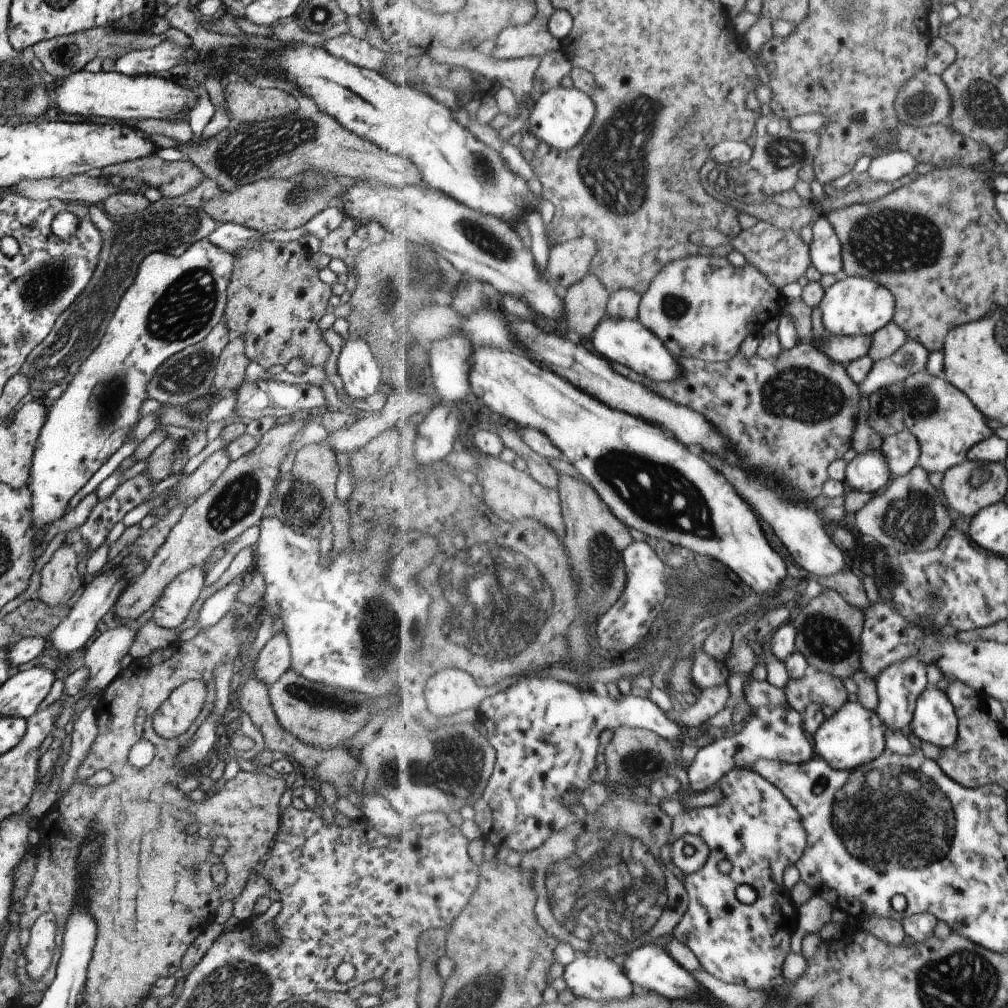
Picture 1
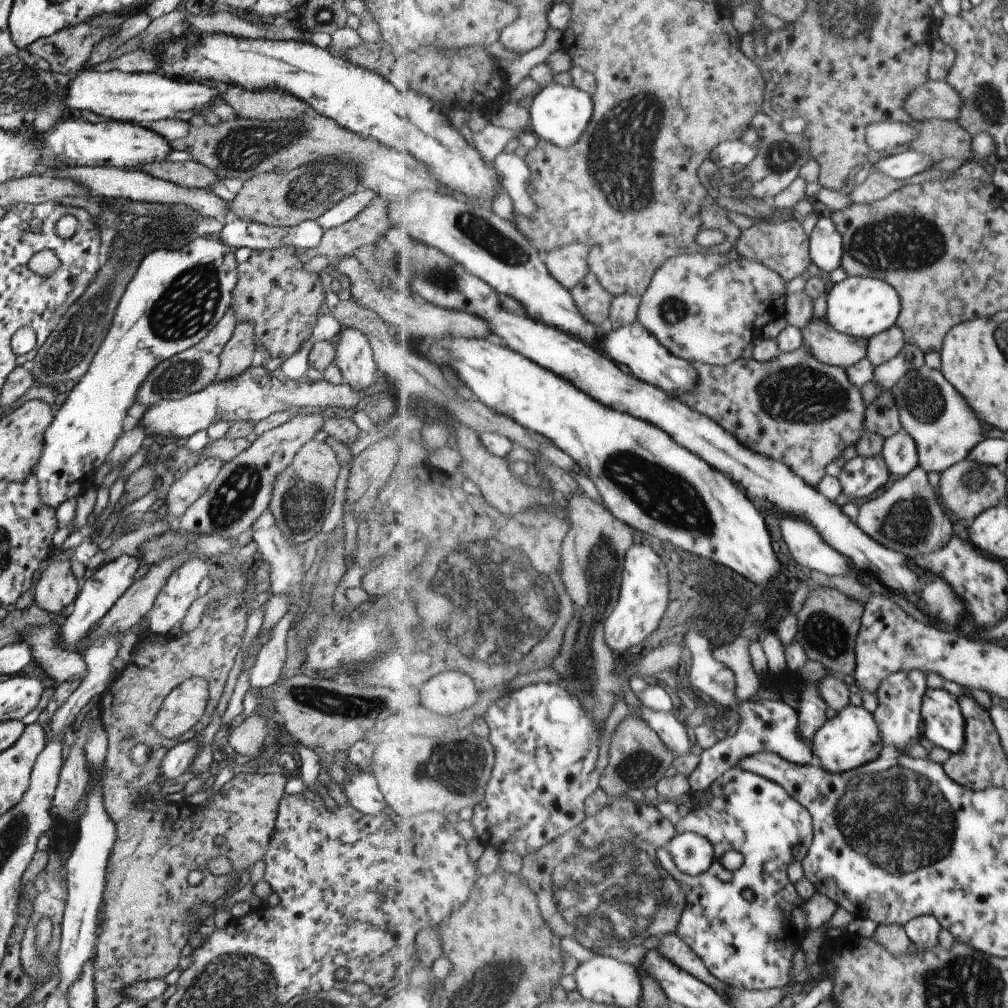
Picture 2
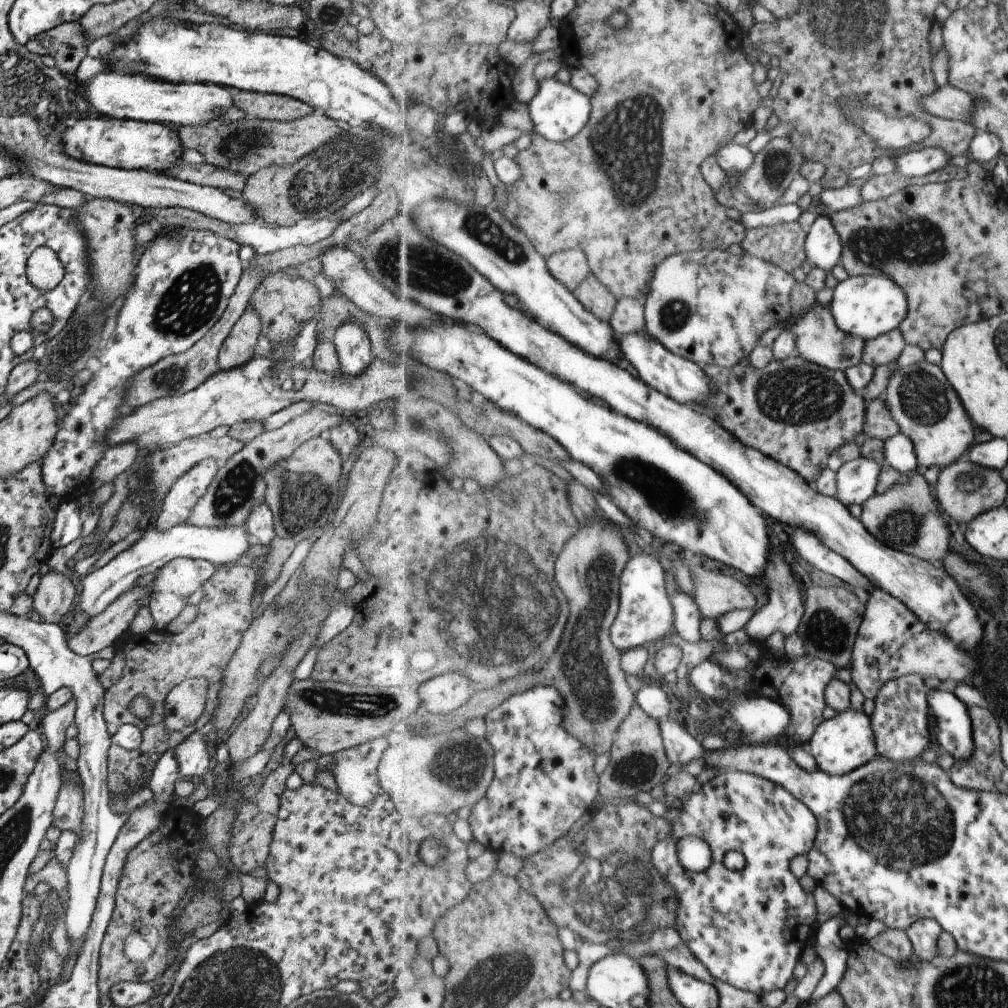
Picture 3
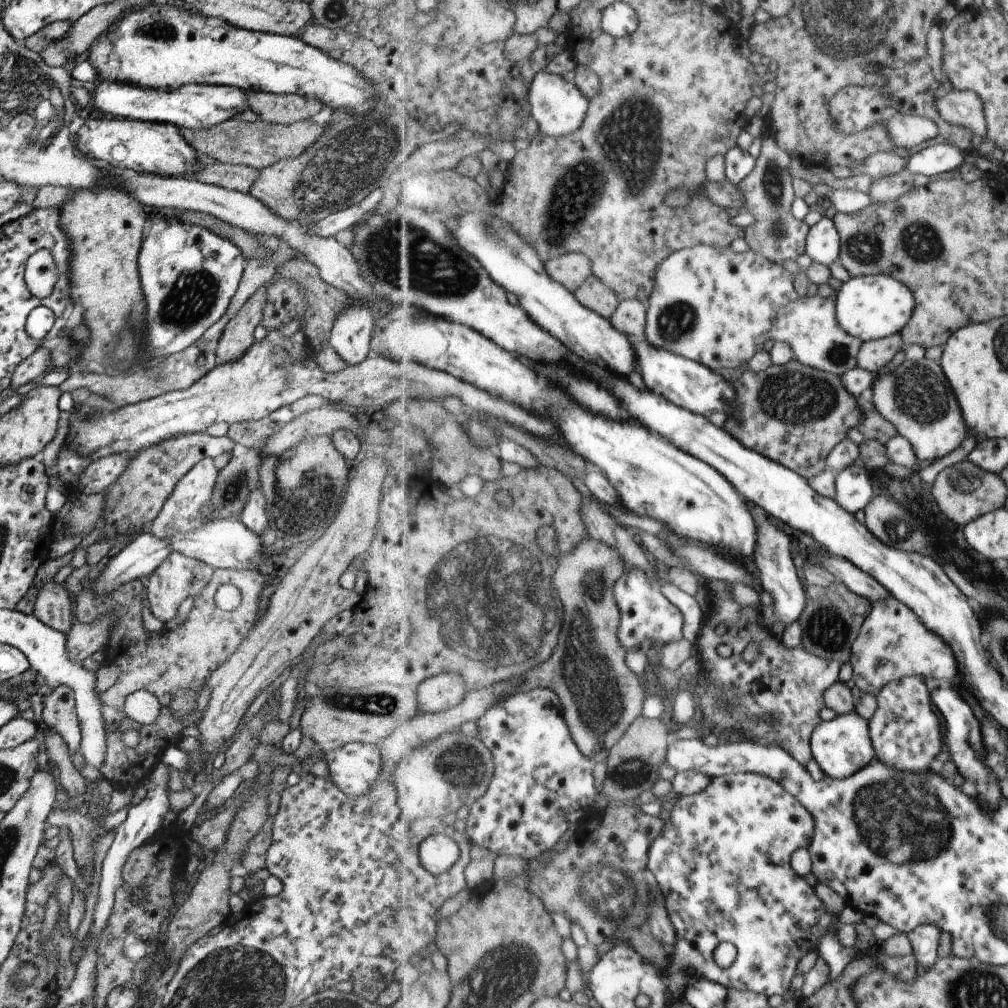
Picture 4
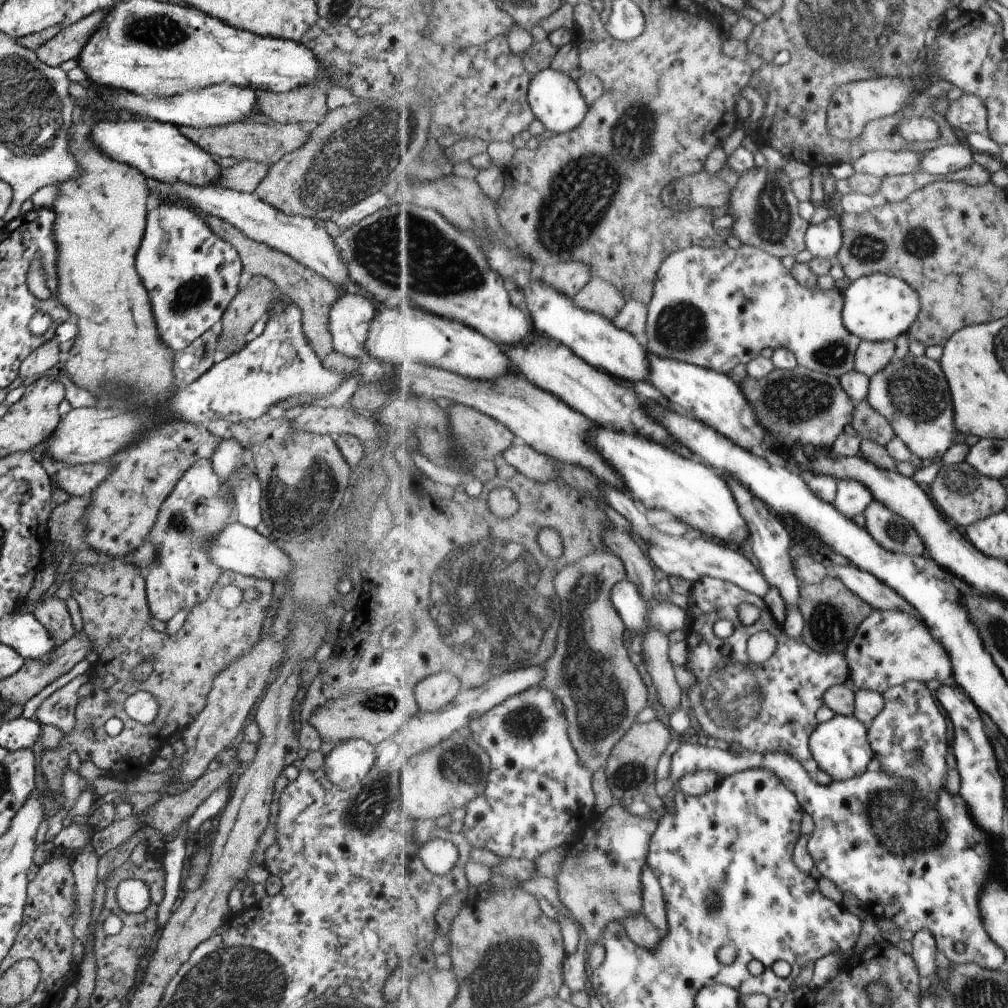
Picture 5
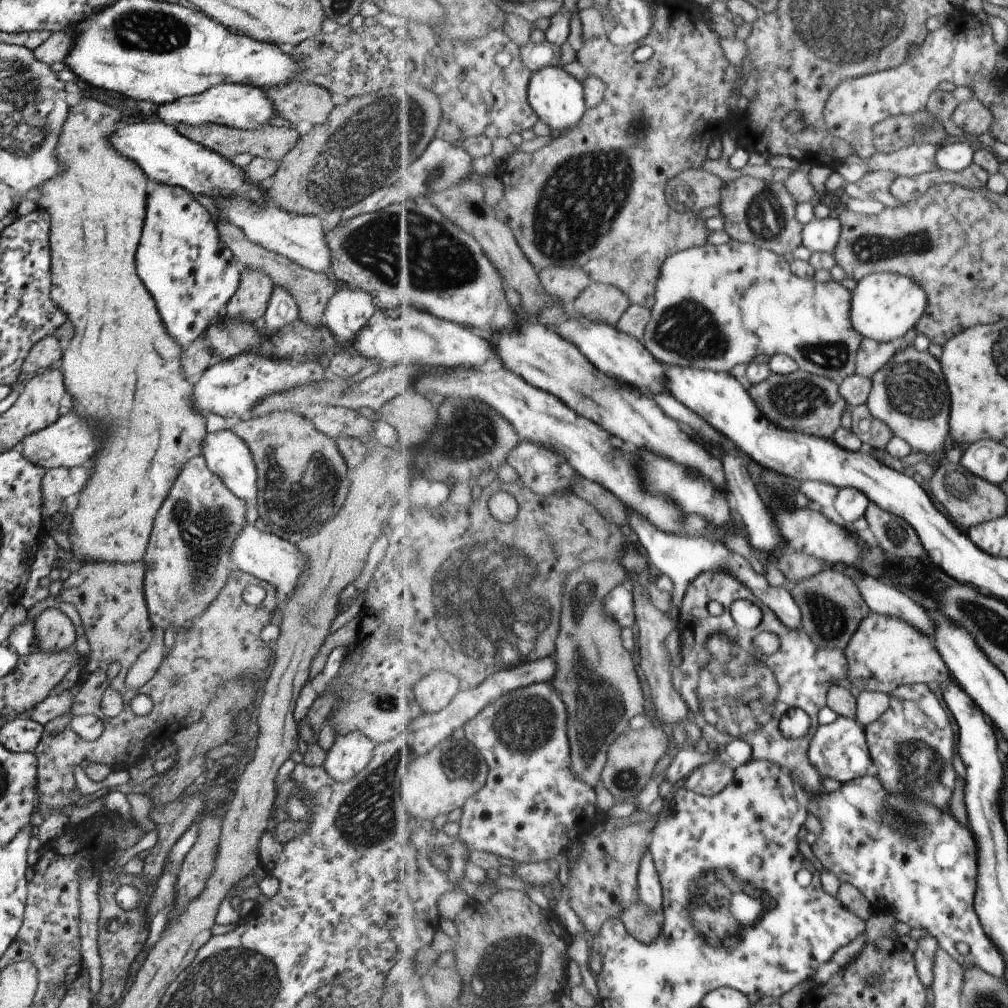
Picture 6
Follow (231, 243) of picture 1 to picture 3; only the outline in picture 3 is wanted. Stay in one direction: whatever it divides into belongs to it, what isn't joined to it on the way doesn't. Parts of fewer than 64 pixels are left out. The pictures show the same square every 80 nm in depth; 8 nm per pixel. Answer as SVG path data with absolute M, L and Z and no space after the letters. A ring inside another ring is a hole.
M330 215L321 219L302 219L292 226L271 226L260 221L235 226L234 241L248 244L258 255L267 255L296 245L310 246L328 238L345 220Z

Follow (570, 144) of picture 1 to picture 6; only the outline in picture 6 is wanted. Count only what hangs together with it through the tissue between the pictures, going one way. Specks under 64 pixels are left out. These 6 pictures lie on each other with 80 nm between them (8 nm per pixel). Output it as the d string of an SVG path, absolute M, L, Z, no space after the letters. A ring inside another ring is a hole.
M550 65L533 73L529 97L540 119L558 132L567 132L578 126L587 116L586 86L576 76L564 70L562 65Z

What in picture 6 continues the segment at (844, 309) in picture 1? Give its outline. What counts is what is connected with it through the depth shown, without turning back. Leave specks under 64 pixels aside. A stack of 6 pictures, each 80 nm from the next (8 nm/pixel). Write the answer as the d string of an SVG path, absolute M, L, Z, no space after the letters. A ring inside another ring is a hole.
M884 271L874 273L859 281L854 290L853 323L865 338L880 342L904 339L910 330L916 328L929 309L927 290L911 276Z

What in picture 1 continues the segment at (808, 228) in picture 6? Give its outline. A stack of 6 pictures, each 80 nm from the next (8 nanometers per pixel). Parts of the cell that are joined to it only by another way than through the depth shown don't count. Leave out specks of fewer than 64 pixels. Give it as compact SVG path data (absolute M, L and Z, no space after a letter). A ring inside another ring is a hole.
M828 215L814 222L815 236L811 244L813 264L822 274L838 274L845 270L844 245Z

